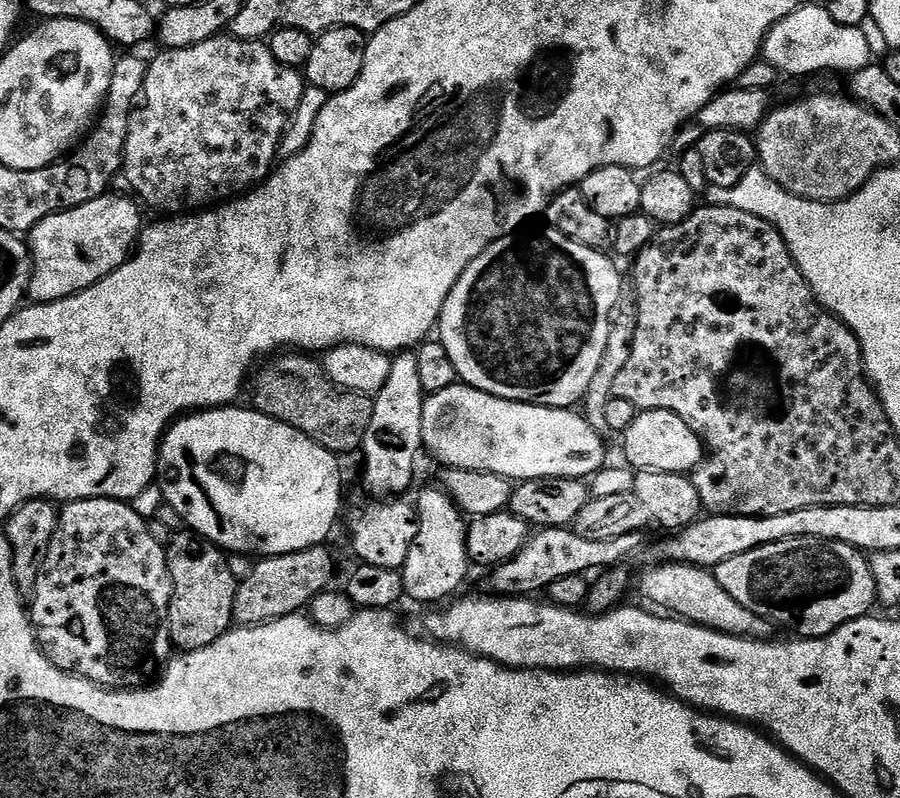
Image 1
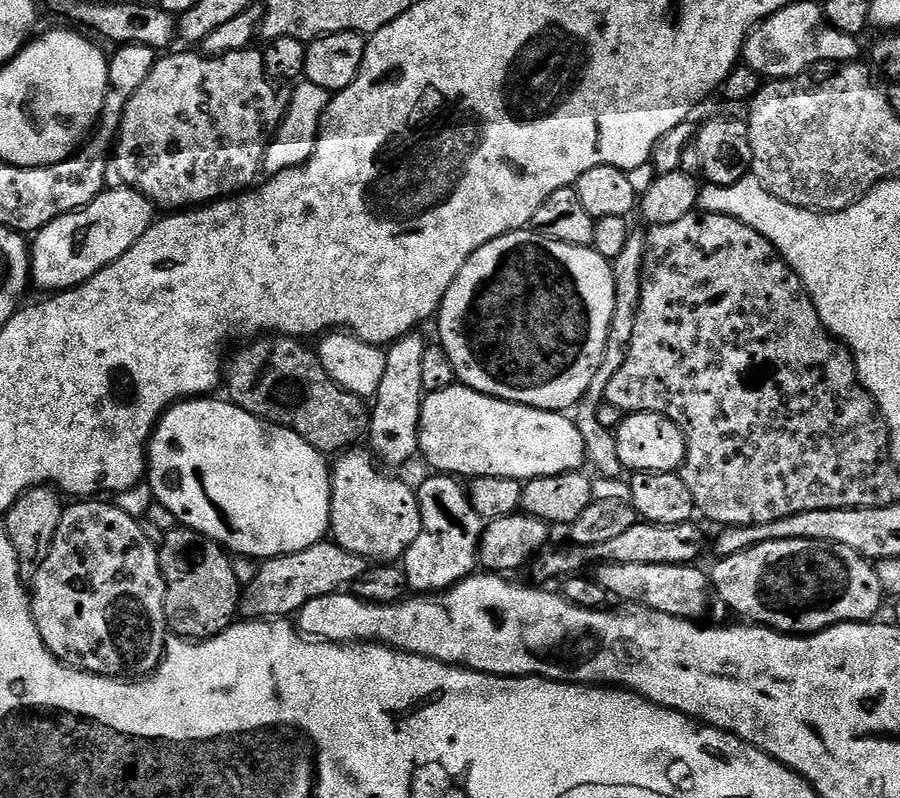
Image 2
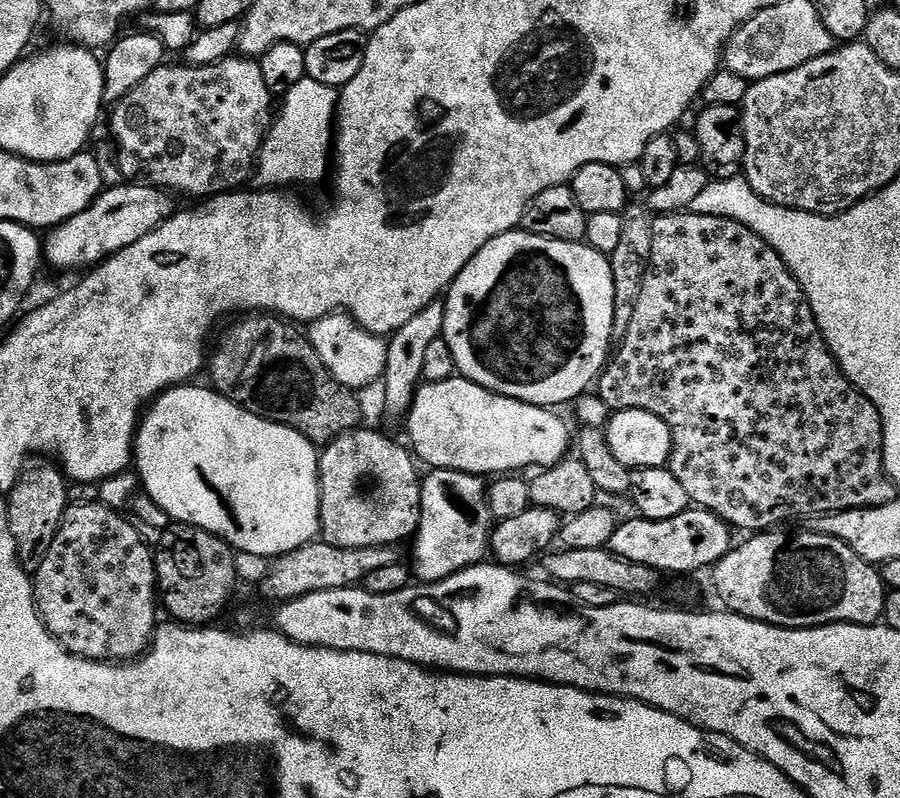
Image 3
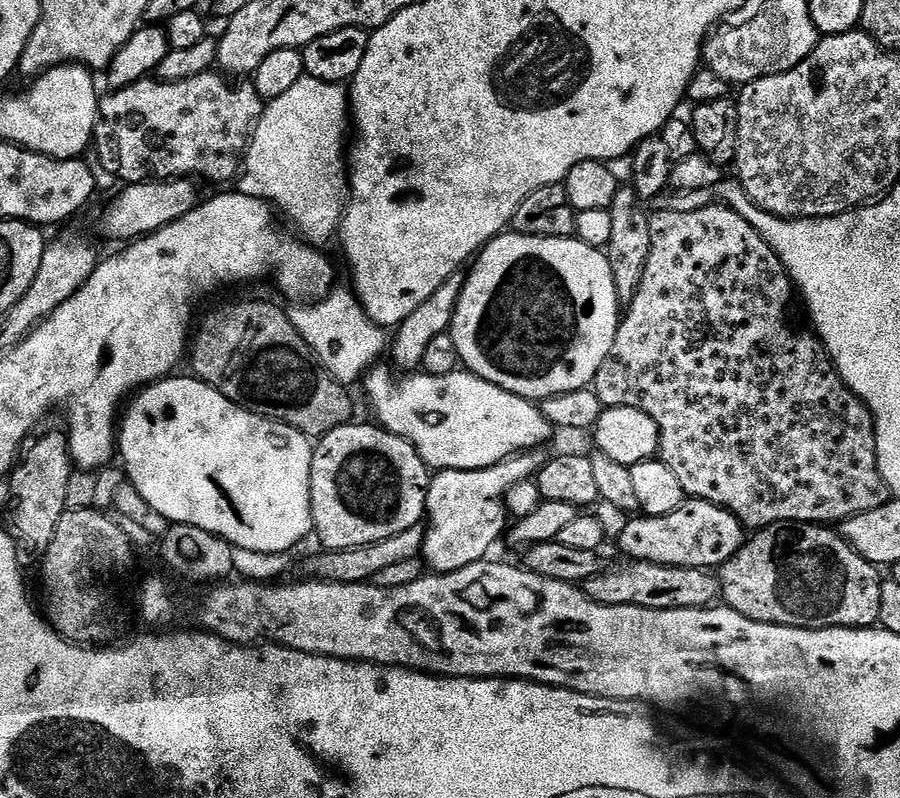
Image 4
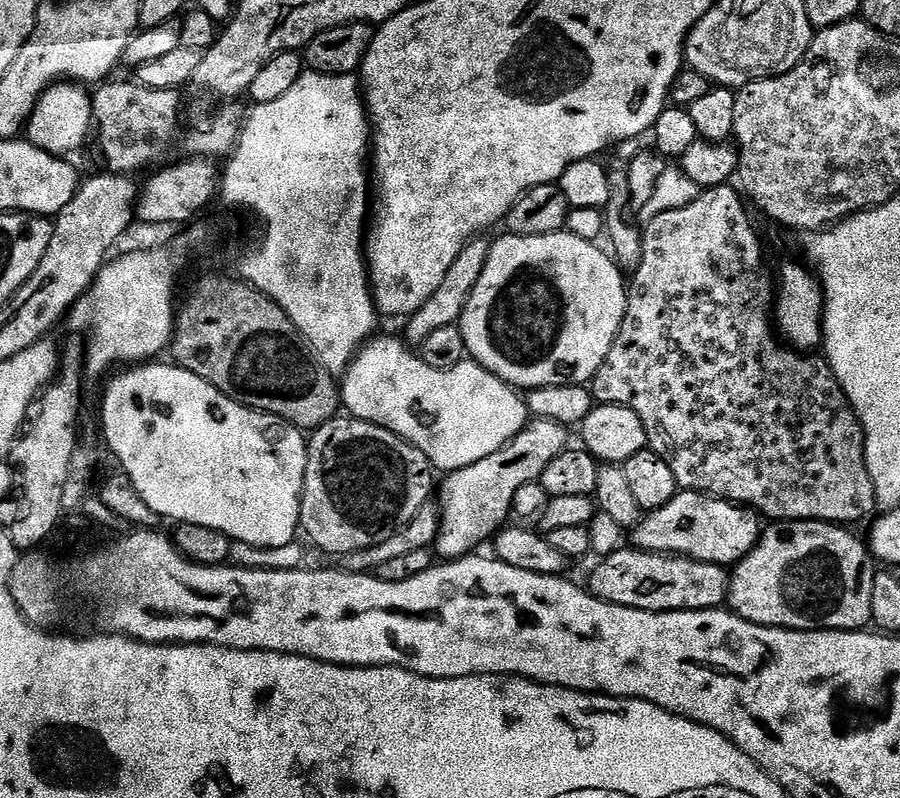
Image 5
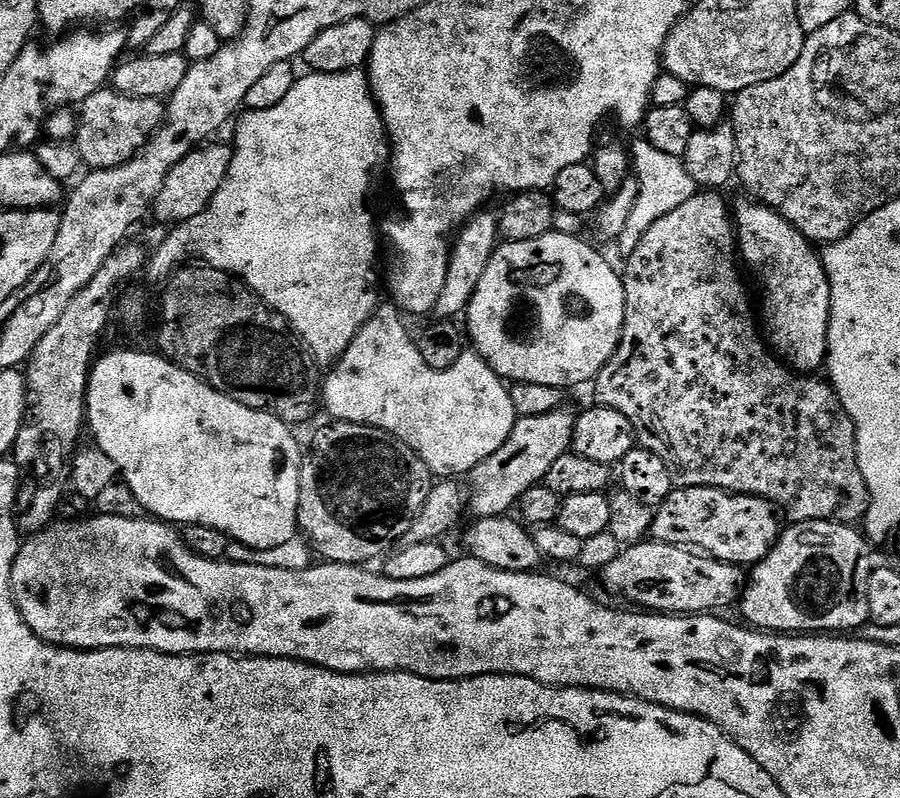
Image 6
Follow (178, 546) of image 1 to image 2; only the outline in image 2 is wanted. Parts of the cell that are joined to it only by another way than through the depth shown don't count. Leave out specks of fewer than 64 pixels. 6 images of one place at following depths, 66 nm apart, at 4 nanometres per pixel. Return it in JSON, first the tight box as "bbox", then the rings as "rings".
{"bbox":[160,526,241,640],"rings":[[[177,526],[164,533],[160,549],[160,569],[166,582],[166,602],[164,603],[164,621],[168,623],[168,632],[176,638],[195,638],[209,640],[232,627],[240,610],[241,586],[234,578],[232,556],[218,542],[198,534],[193,528]]]}

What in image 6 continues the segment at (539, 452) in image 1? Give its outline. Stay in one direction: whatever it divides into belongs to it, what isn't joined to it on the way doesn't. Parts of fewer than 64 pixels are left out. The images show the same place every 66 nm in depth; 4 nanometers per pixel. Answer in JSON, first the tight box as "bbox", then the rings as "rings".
{"bbox":[323,306,518,478],"rings":[[[395,306],[387,307],[377,307],[376,315],[364,323],[362,330],[358,330],[358,334],[354,338],[354,342],[350,342],[346,354],[342,354],[342,358],[338,363],[331,365],[329,372],[332,373],[329,376],[327,373],[323,377],[323,411],[328,411],[332,415],[331,419],[333,421],[345,424],[368,424],[371,428],[378,429],[379,432],[388,433],[393,440],[405,444],[410,450],[414,450],[414,454],[418,454],[418,458],[422,458],[422,462],[426,462],[426,466],[431,470],[433,477],[456,478],[461,475],[459,472],[464,472],[464,474],[471,473],[472,469],[477,468],[486,458],[490,458],[490,454],[494,454],[494,450],[498,450],[498,446],[502,446],[502,442],[506,442],[506,438],[510,438],[510,434],[514,430],[518,417],[514,410],[514,402],[508,393],[509,385],[475,350],[466,350],[462,354],[462,358],[458,358],[458,362],[454,362],[454,366],[450,370],[430,370],[430,366],[426,366],[426,362],[422,362],[422,354],[418,354],[416,340],[413,337],[408,337],[407,326],[399,320],[402,316],[400,309]]]}

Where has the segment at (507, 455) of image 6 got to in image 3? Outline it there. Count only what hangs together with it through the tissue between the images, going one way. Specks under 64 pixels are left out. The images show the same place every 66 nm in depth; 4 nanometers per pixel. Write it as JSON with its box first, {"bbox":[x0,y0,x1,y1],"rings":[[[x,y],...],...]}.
{"bbox":[414,468,493,584],"rings":[[[452,468],[429,471],[420,485],[420,526],[416,529],[414,537],[415,579],[425,584],[435,584],[438,580],[454,575],[455,572],[481,563],[489,555],[493,527],[492,514],[488,510],[488,488],[481,477],[475,476],[472,472],[456,472]]]}

